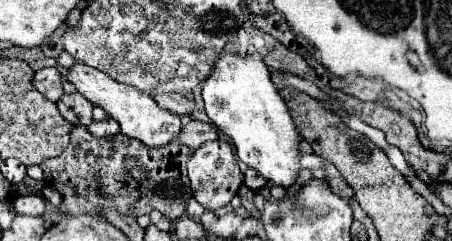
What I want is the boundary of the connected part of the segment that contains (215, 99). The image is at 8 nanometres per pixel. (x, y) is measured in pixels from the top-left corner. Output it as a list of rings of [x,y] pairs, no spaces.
[[[227,53],[223,55],[213,73],[209,75],[209,79],[203,85],[203,101],[205,101],[205,111],[209,115],[209,119],[225,133],[229,135],[229,139],[233,141],[235,149],[237,149],[237,157],[247,165],[253,167],[255,171],[259,171],[267,181],[275,183],[275,185],[283,185],[289,187],[297,173],[299,173],[299,163],[297,163],[297,155],[299,155],[299,133],[295,129],[295,123],[289,115],[289,109],[285,105],[285,101],[281,99],[277,87],[271,83],[271,73],[267,69],[267,65],[263,63],[261,57],[257,55],[245,55],[239,57],[235,53]]]

